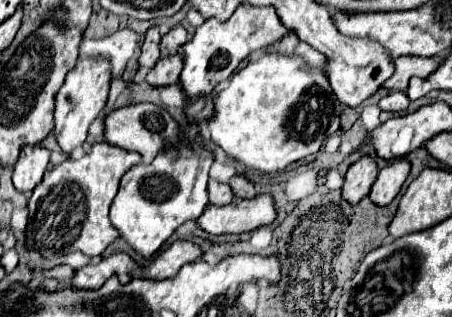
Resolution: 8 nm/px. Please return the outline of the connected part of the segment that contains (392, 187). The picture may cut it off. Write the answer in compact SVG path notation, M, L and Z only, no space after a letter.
M395 160L387 168L383 168L371 188L369 198L379 206L387 206L399 194L403 182L409 176L409 170L411 170L411 164L407 160Z

